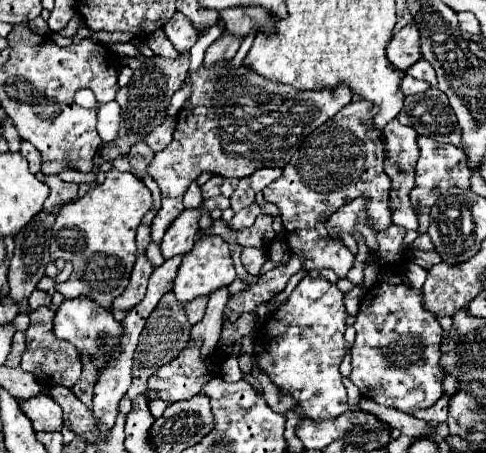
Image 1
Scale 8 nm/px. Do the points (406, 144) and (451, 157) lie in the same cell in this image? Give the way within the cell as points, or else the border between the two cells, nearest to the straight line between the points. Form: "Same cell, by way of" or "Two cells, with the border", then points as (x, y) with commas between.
Two cells, with the border (414, 204), (411, 202), (410, 199), (410, 191), (413, 189), (413, 186), (415, 185), (415, 168), (419, 157), (419, 147), (417, 144), (419, 136)

